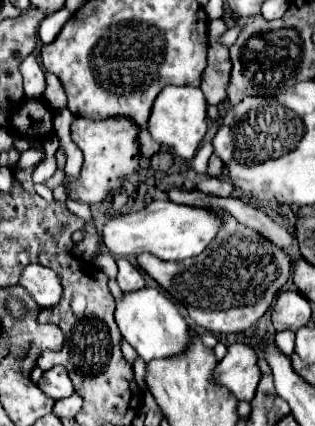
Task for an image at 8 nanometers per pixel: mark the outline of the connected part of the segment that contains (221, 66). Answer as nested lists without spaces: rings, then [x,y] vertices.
[[[223,20],[209,22],[209,50],[207,50],[207,68],[203,70],[201,90],[209,104],[221,104],[227,100],[227,84],[231,78],[231,60],[229,48],[219,42],[219,34],[227,32]]]

